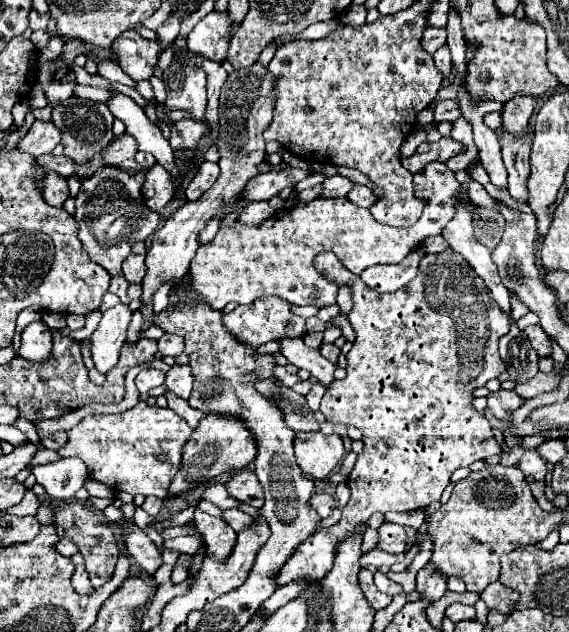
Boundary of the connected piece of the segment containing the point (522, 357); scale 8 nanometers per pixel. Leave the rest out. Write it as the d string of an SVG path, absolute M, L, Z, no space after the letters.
M511 321L511 331L499 341L499 353L503 363L507 365L511 381L523 383L537 375L539 357L531 343L527 341L527 335L517 329L515 321Z

